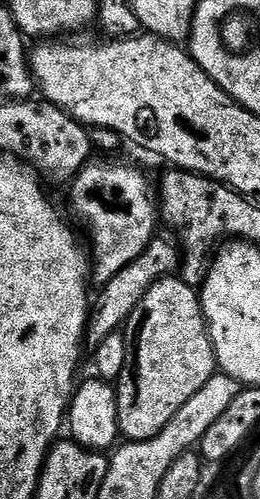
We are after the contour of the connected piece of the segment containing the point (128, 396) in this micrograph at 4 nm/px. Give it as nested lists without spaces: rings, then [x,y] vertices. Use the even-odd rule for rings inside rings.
[[[171,277],[156,281],[148,293],[136,305],[130,314],[130,320],[124,325],[126,337],[126,360],[120,377],[116,380],[118,392],[118,429],[121,438],[139,443],[145,439],[156,437],[176,417],[176,413],[201,389],[204,381],[208,381],[216,373],[214,346],[210,340],[210,330],[206,327],[206,318],[202,312],[202,300],[199,292],[190,287],[181,277]]]

